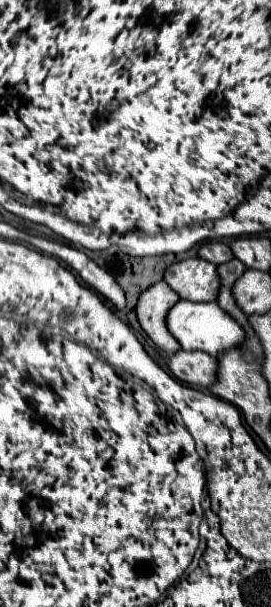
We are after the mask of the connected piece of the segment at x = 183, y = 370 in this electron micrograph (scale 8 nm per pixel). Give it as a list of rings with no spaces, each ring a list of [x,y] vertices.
[[[175,351],[167,357],[167,367],[173,377],[197,387],[209,387],[217,373],[217,361],[203,351]]]

